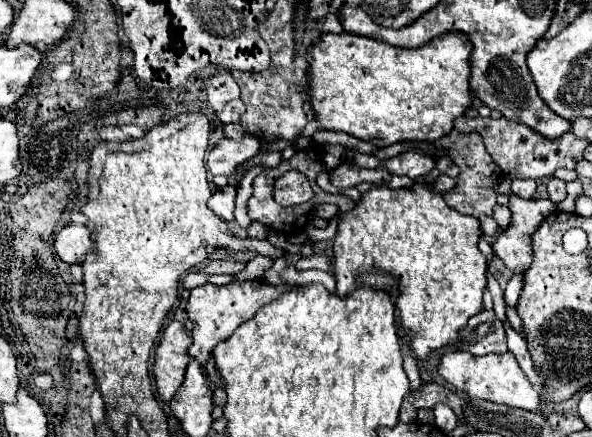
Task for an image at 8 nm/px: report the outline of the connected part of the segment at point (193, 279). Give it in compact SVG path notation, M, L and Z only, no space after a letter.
M191 272L191 274L187 274L187 278L183 280L183 286L187 288L187 290L193 290L193 288L197 288L197 286L201 286L201 284L205 284L207 282L207 274L201 274L201 272Z

